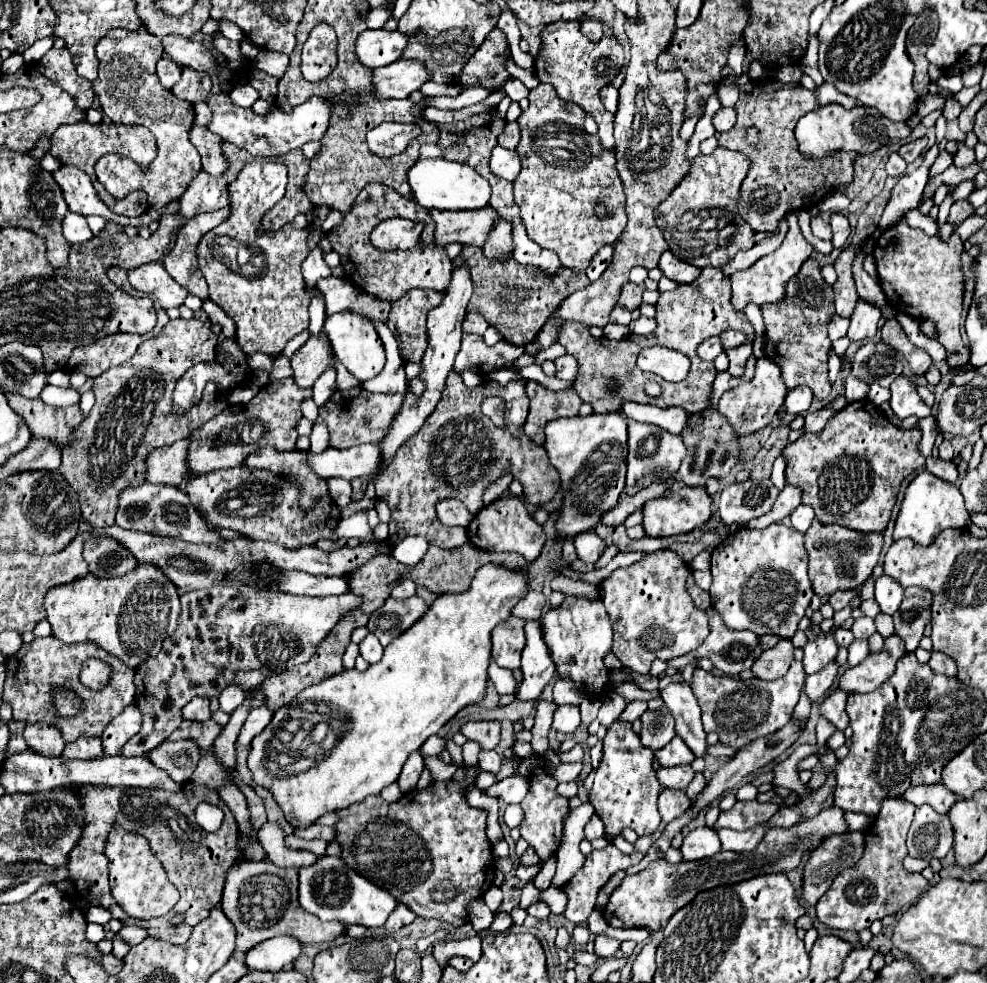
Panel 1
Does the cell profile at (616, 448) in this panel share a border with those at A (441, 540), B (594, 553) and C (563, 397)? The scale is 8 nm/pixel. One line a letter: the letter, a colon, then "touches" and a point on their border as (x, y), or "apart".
A: touches (553, 465)
B: touches (582, 532)
C: touches (554, 419)

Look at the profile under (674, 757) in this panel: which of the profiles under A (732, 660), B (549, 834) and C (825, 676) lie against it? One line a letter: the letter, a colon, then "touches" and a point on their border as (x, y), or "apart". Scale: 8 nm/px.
A: apart
B: apart
C: apart

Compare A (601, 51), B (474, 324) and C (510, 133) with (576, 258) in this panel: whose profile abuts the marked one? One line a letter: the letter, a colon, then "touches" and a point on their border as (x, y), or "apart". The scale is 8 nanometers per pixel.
A: touches (563, 99)
B: apart
C: touches (520, 135)

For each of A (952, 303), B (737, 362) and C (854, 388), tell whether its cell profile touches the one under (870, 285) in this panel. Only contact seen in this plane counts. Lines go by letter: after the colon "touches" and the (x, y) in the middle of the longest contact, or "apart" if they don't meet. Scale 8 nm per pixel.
A: touches (882, 291)
B: apart
C: apart

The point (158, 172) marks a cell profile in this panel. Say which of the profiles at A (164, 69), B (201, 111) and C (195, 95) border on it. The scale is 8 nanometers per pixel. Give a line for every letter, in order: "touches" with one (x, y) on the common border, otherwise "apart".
A: touches (158, 76)
B: touches (194, 114)
C: touches (180, 98)

